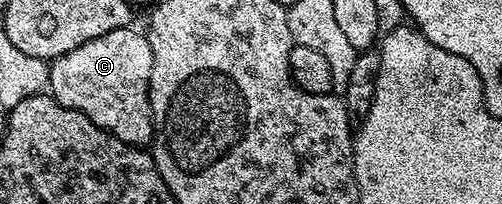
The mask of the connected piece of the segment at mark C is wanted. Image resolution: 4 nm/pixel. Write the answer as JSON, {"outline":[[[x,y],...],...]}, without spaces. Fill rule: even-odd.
{"outline":[[[136,27],[111,30],[94,40],[83,42],[75,50],[58,56],[49,64],[48,91],[54,100],[76,112],[82,112],[95,126],[107,130],[124,144],[145,146],[153,139],[153,115],[149,101],[149,79],[153,69],[153,55],[149,37],[144,31],[136,32]]]}

